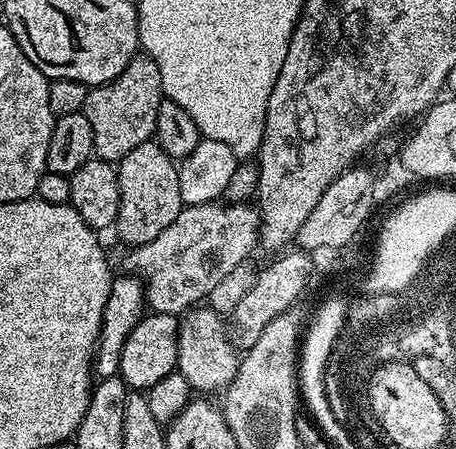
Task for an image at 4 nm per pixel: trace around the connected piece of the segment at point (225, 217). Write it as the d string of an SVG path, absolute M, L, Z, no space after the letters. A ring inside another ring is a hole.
M187 205L176 215L170 226L164 227L156 239L147 245L131 248L126 257L126 265L131 274L137 275L144 282L146 305L155 313L182 315L191 307L197 306L201 297L206 297L229 273L238 269L238 264L253 251L260 241L260 222L258 211L250 205Z

